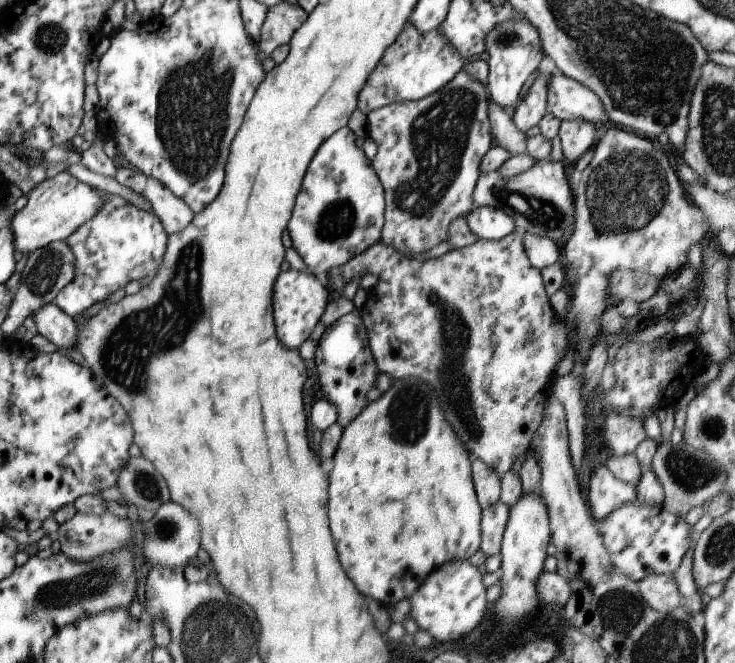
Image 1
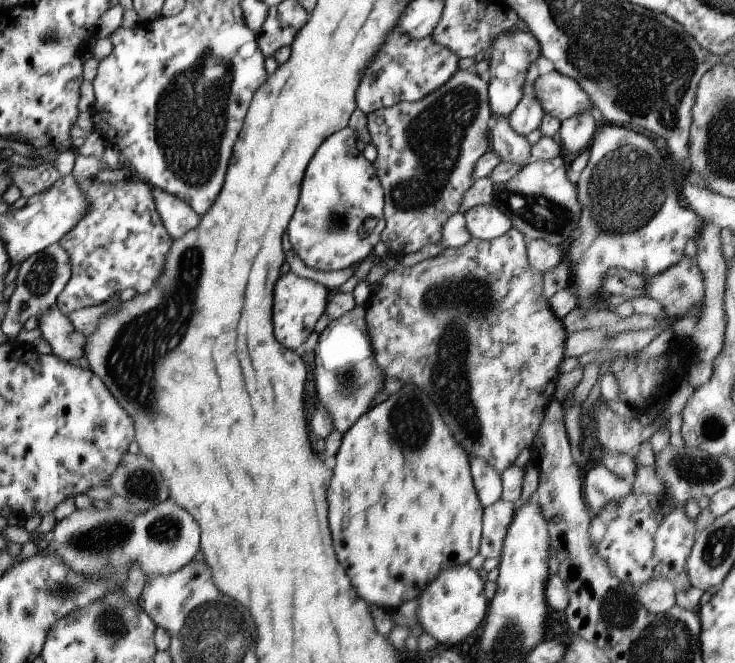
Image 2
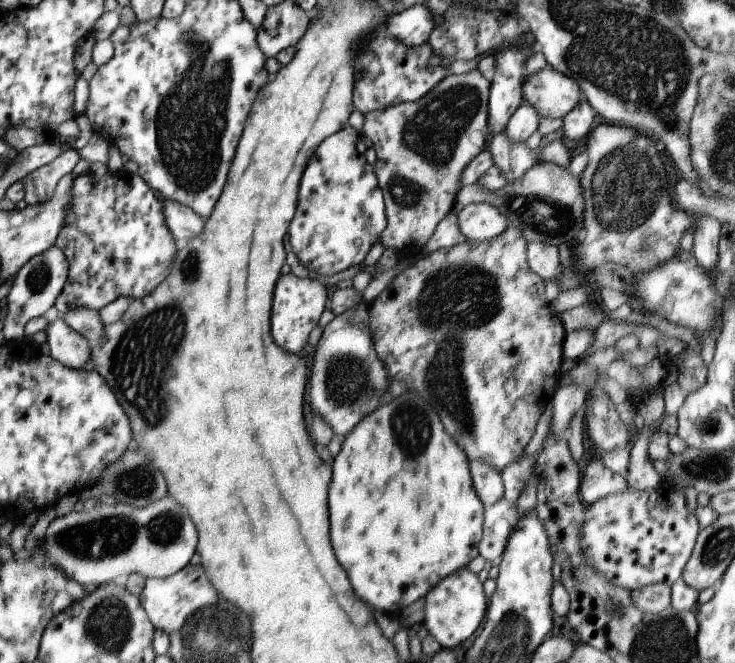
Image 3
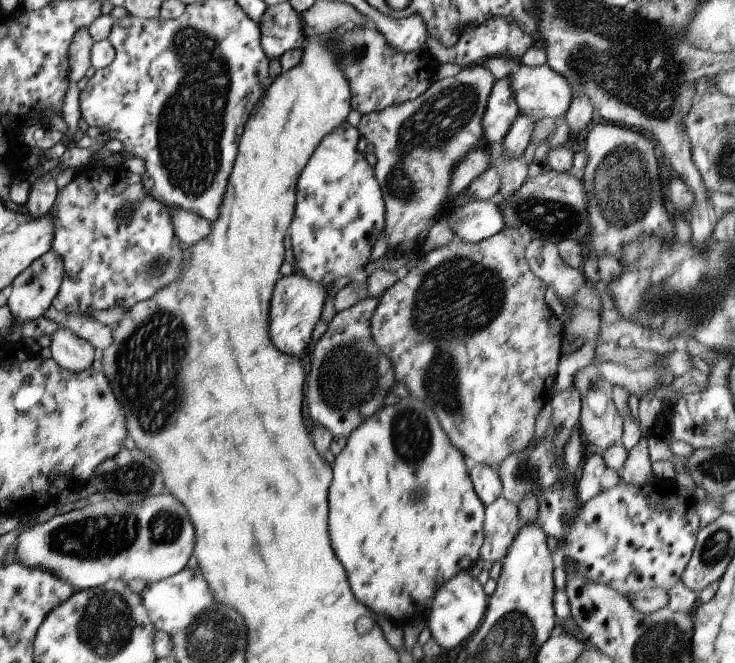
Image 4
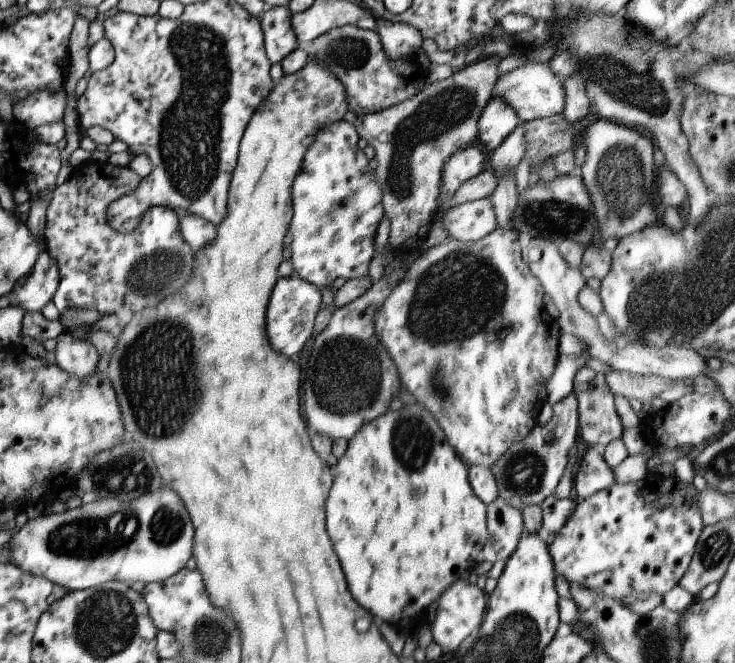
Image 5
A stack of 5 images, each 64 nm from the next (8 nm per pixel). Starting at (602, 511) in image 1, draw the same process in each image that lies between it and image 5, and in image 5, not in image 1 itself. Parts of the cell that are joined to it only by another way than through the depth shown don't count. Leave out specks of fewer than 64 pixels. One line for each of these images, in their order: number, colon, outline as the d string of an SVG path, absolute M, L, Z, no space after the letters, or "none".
2: M603 462L595 464L595 468L591 466L591 470L583 476L583 498L591 516L595 516L611 500L621 500L631 494L631 490L631 480L615 476L603 466Z
3: M591 460L581 476L581 484L579 484L579 496L581 496L581 504L589 506L595 500L601 500L603 496L609 494L619 494L627 488L627 480L621 474L615 474L613 470L609 470L603 460Z
4: M591 454L587 460L583 460L581 476L575 480L575 492L579 506L595 498L599 492L607 492L609 488L617 486L621 482L619 472L611 470L601 454Z
5: M589 448L581 456L575 468L577 468L577 474L573 478L573 488L575 488L573 500L575 502L581 502L615 484L613 470L603 460L603 454L599 448Z

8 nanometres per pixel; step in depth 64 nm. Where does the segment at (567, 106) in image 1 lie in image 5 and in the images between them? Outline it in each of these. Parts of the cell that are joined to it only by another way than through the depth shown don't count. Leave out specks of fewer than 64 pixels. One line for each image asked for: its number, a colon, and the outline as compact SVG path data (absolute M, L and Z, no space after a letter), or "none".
2: M551 70L543 76L539 76L533 86L533 96L539 102L541 110L545 112L545 116L553 116L559 122L567 120L569 116L581 114L585 110L595 112L591 98L585 94L585 90L581 88L581 84L577 84L577 80Z
3: M545 66L533 76L523 74L521 98L521 102L527 102L539 114L539 118L563 120L583 96L575 80Z
4: M519 64L509 74L509 90L513 92L513 100L517 104L519 114L533 122L543 120L543 118L561 118L571 104L571 84L561 74L551 70L547 64L543 66Z
5: M531 62L519 66L511 72L499 74L497 82L493 84L491 98L499 98L507 106L511 106L521 122L531 122L537 118L561 114L563 106L565 106L565 92L563 92L561 76L553 74L549 64L531 64Z

